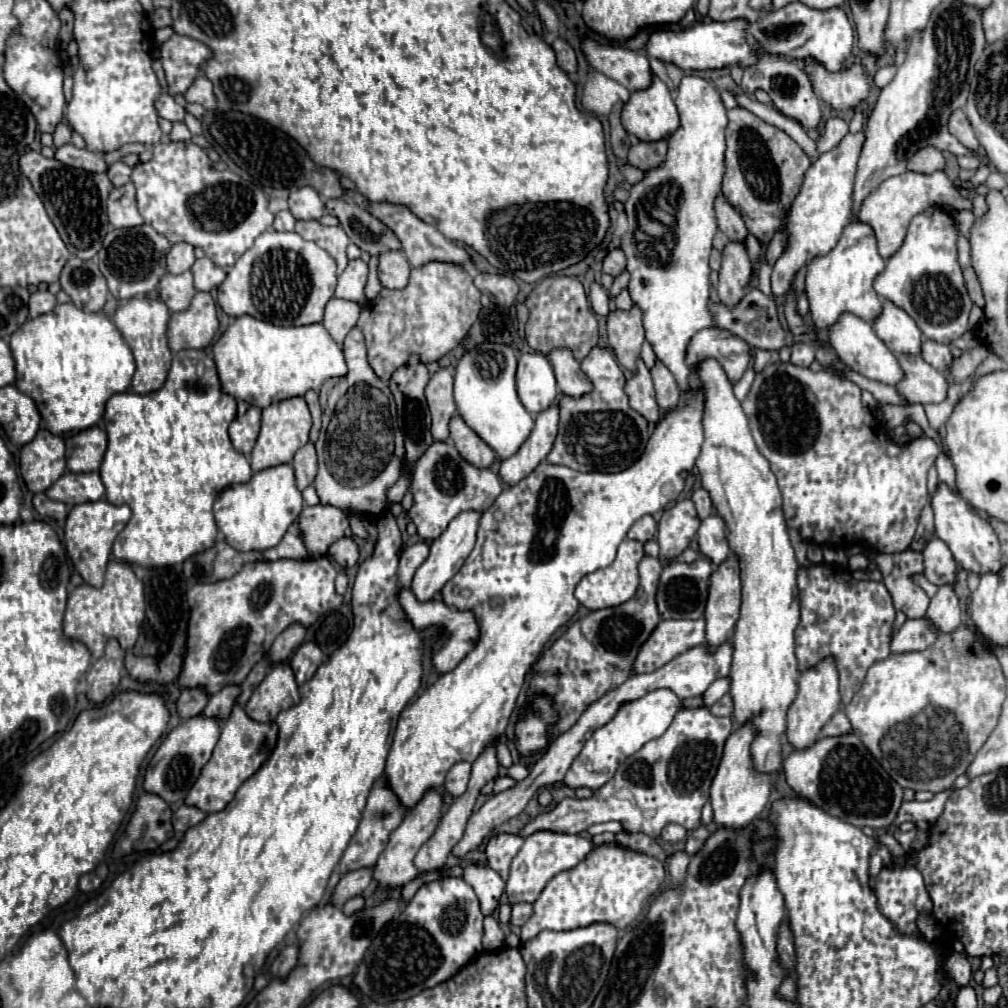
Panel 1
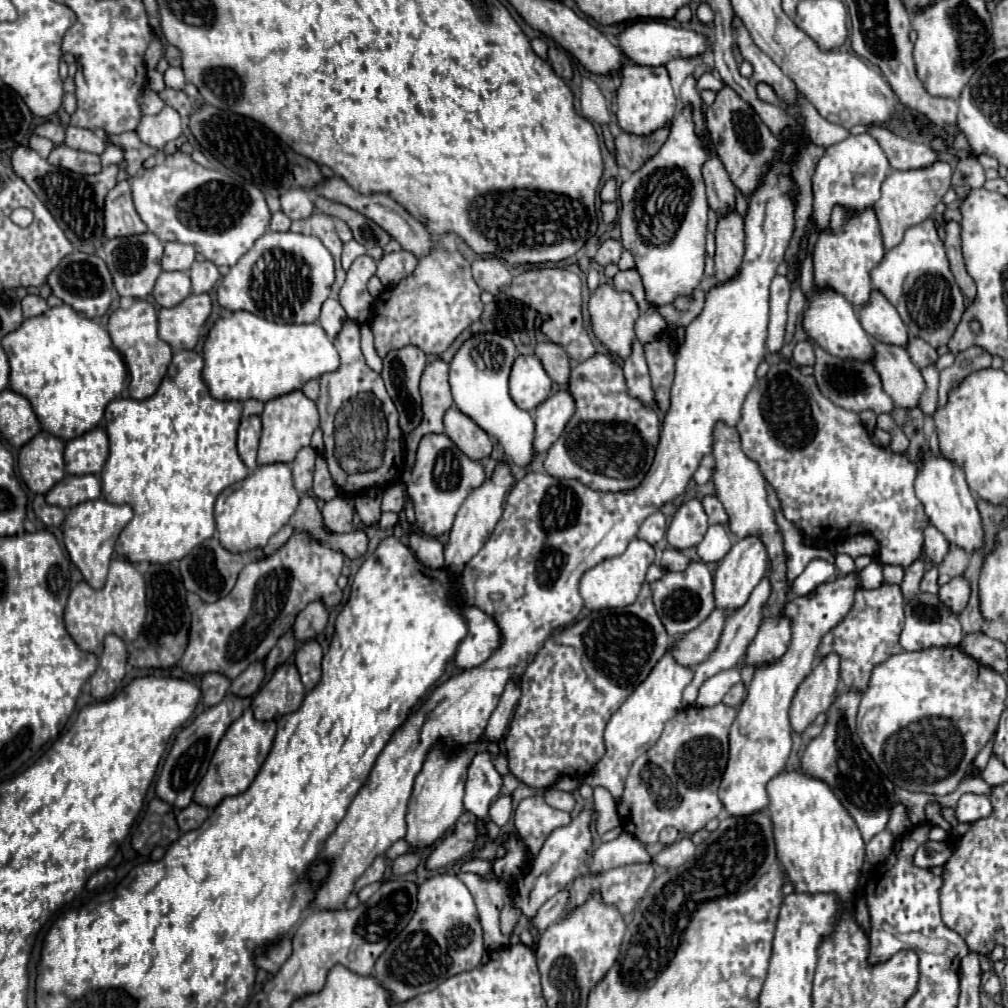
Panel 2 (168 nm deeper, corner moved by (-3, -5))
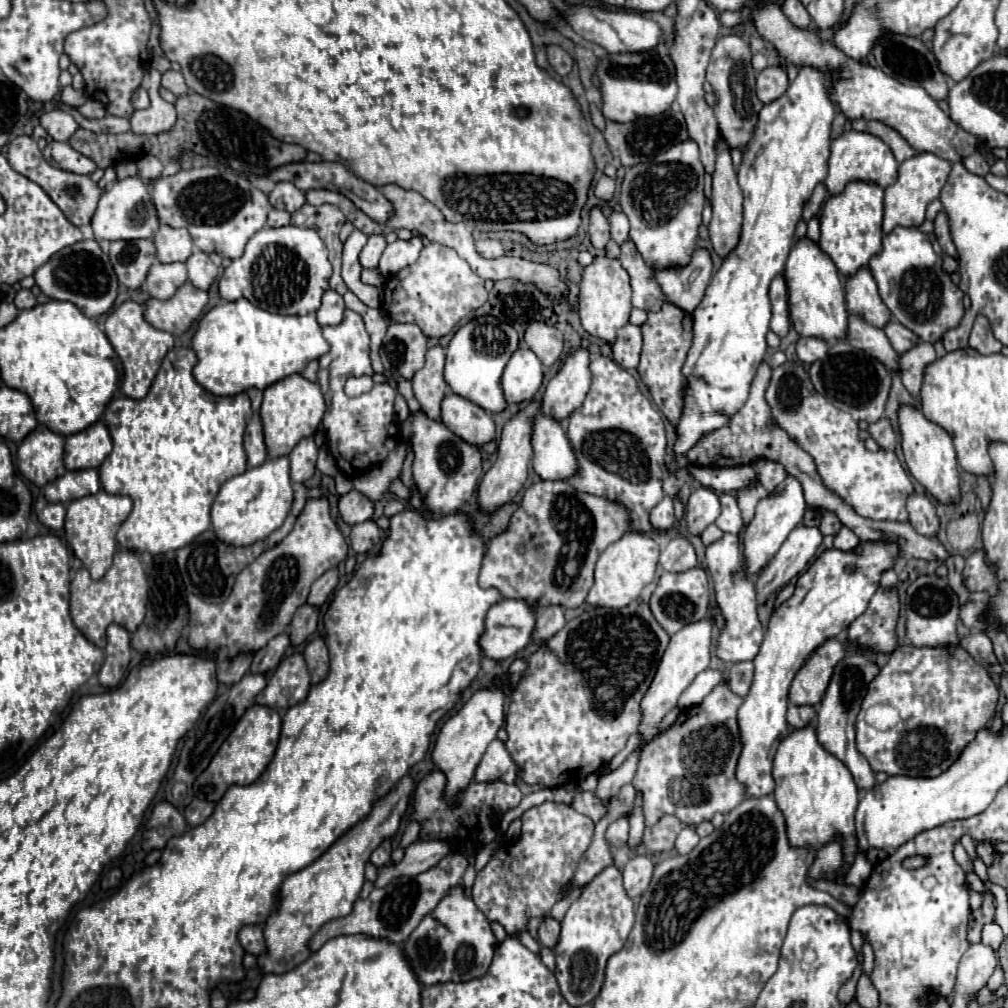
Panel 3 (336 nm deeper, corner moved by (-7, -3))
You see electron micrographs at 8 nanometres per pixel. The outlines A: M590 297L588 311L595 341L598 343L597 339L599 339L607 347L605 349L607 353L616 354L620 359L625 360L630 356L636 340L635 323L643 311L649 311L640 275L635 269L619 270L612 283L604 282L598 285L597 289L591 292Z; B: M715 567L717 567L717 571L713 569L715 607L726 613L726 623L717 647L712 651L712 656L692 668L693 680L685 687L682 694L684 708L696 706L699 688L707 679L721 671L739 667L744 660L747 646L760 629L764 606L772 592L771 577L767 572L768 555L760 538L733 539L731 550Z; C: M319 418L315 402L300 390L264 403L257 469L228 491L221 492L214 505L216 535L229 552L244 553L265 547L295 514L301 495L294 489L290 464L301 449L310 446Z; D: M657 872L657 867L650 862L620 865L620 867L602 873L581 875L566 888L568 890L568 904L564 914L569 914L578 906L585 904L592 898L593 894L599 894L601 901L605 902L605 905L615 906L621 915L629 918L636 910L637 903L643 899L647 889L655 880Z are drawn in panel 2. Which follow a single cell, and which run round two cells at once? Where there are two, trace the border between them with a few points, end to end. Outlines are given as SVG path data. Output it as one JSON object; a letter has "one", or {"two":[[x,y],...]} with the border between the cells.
{"A":{"two":[[612,283],[617,290],[628,292],[643,310]]},"B":{"two":[[767,574],[752,589],[744,603],[727,617]]},"C":{"two":[[289,464],[287,462],[273,462],[258,466]]},"D":"one"}

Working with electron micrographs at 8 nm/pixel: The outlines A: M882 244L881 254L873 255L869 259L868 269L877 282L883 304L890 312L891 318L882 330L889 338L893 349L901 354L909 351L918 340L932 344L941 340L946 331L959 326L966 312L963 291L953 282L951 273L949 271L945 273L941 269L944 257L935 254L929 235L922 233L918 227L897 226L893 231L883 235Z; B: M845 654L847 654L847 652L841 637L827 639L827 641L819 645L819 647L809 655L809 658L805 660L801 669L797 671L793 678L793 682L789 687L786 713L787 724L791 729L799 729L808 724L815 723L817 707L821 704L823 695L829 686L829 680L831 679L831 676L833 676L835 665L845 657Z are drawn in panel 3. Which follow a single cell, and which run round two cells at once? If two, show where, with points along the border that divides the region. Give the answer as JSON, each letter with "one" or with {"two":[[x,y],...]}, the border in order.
{"A":{"two":[[891,318],[906,326],[918,339]]},"B":{"two":[[788,702],[811,704],[816,707]]}}

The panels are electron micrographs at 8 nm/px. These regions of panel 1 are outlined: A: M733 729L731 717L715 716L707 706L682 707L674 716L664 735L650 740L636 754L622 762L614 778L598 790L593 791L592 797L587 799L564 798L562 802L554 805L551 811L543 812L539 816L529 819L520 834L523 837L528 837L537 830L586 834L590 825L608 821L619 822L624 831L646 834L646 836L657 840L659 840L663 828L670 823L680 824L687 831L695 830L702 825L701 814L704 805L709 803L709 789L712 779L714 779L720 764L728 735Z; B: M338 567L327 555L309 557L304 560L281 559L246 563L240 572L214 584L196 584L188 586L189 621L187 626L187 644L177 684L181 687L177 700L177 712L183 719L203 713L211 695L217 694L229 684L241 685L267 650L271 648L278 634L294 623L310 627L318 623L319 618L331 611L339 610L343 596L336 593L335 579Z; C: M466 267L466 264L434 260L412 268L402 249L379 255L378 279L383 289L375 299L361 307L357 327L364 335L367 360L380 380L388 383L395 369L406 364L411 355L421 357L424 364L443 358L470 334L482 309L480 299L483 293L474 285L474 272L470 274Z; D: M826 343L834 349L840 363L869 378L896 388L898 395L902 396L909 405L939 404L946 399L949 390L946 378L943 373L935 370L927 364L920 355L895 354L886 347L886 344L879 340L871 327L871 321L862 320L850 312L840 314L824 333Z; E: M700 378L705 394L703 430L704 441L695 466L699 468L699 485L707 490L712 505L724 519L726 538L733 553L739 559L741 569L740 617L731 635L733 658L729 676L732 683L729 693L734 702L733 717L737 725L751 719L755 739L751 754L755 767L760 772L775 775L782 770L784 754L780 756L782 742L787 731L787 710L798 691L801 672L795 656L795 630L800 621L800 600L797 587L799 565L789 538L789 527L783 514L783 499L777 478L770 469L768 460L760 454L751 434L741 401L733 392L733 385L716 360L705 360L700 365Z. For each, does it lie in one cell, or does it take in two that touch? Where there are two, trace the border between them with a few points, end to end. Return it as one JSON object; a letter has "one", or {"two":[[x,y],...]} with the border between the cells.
{"A":"one","B":{"two":[[181,689],[199,686],[210,695]]},"C":{"two":[[412,268],[404,287],[383,288]]},"D":{"two":[[896,354],[895,358],[901,369],[902,376],[894,386]]},"E":"one"}

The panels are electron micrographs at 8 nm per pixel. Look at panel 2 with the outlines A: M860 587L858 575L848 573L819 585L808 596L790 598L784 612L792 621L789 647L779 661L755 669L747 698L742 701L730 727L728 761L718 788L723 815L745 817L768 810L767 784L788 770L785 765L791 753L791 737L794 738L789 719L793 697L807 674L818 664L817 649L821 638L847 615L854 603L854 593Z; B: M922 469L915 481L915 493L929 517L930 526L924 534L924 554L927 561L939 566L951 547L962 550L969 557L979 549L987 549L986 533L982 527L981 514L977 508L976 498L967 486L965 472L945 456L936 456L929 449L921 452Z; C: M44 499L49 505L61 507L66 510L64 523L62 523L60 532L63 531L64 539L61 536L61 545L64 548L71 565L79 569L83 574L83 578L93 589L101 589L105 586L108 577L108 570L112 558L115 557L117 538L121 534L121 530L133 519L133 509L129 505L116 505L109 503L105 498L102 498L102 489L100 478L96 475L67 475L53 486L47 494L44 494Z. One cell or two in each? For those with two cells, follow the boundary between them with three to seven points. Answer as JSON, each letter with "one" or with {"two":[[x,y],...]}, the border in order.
{"A":"one","B":{"two":[[930,526],[934,526],[951,546]]},"C":{"two":[[101,498],[84,500],[66,510]]}}

